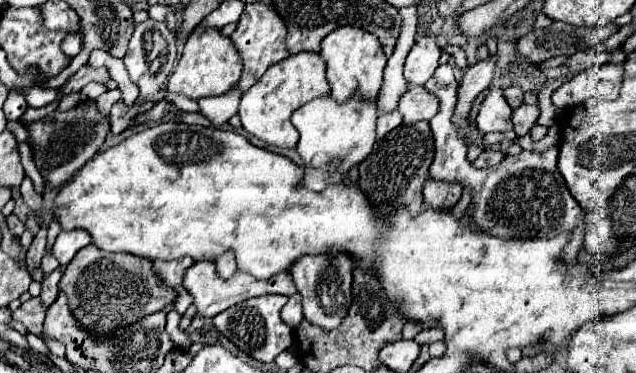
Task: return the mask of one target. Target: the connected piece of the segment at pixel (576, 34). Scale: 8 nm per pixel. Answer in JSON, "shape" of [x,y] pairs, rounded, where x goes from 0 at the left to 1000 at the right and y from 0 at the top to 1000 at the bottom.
{"shape":[[[869,59],[863,75],[841,75],[819,97],[810,118],[810,145],[829,155],[835,172],[851,172],[866,150],[898,150],[907,134],[929,129],[954,107],[973,70],[920,70],[904,75],[888,59]]]}

